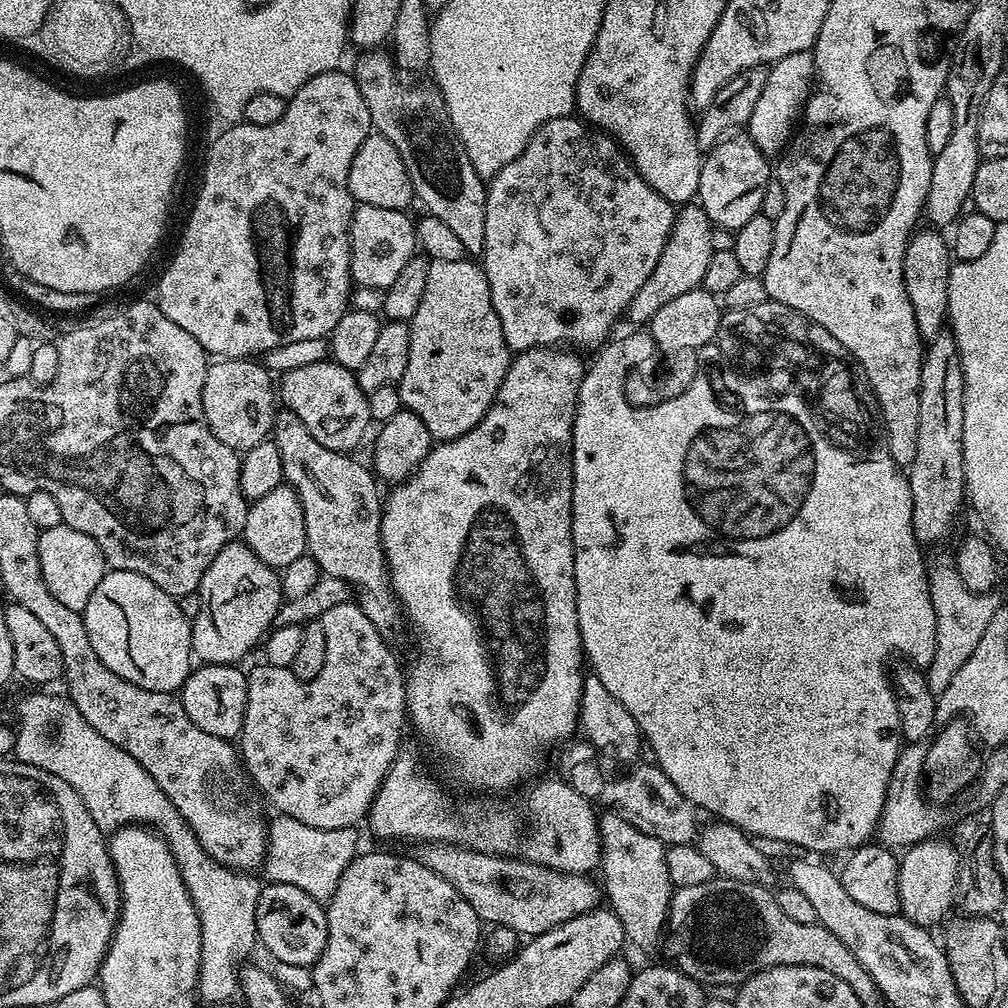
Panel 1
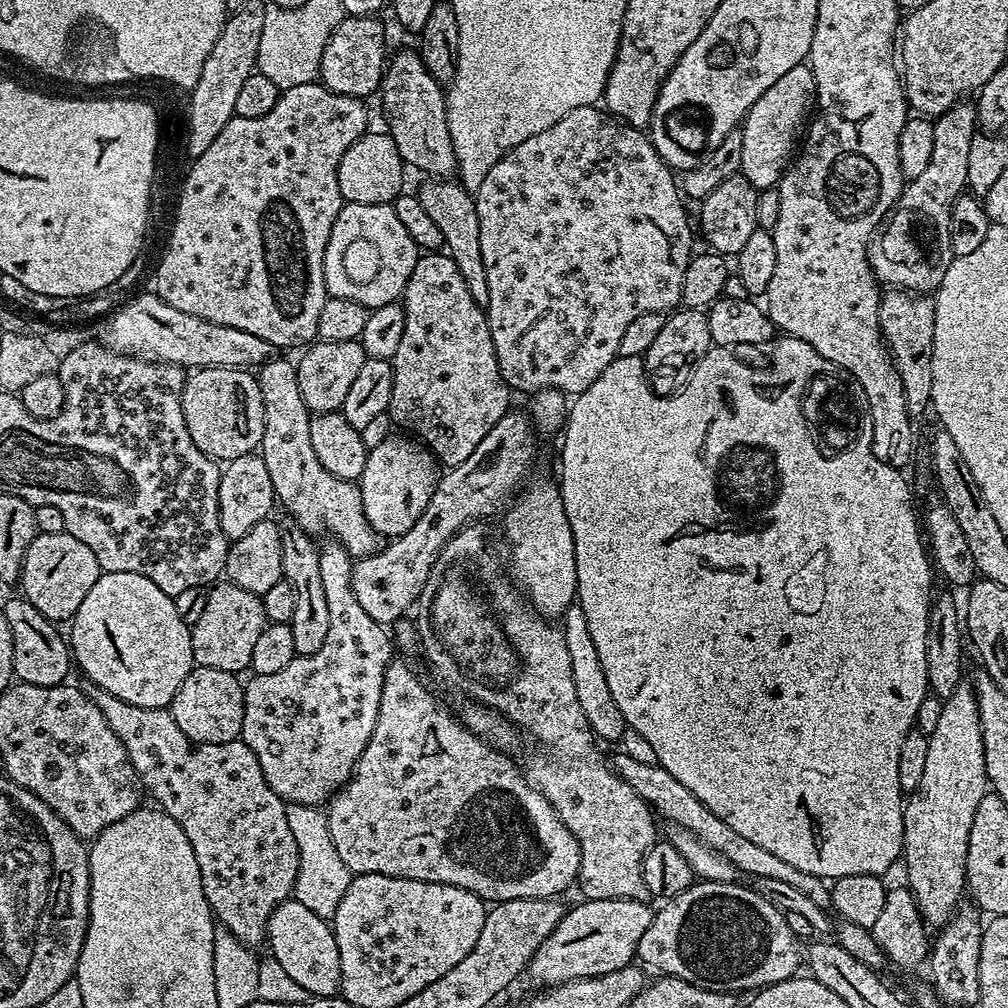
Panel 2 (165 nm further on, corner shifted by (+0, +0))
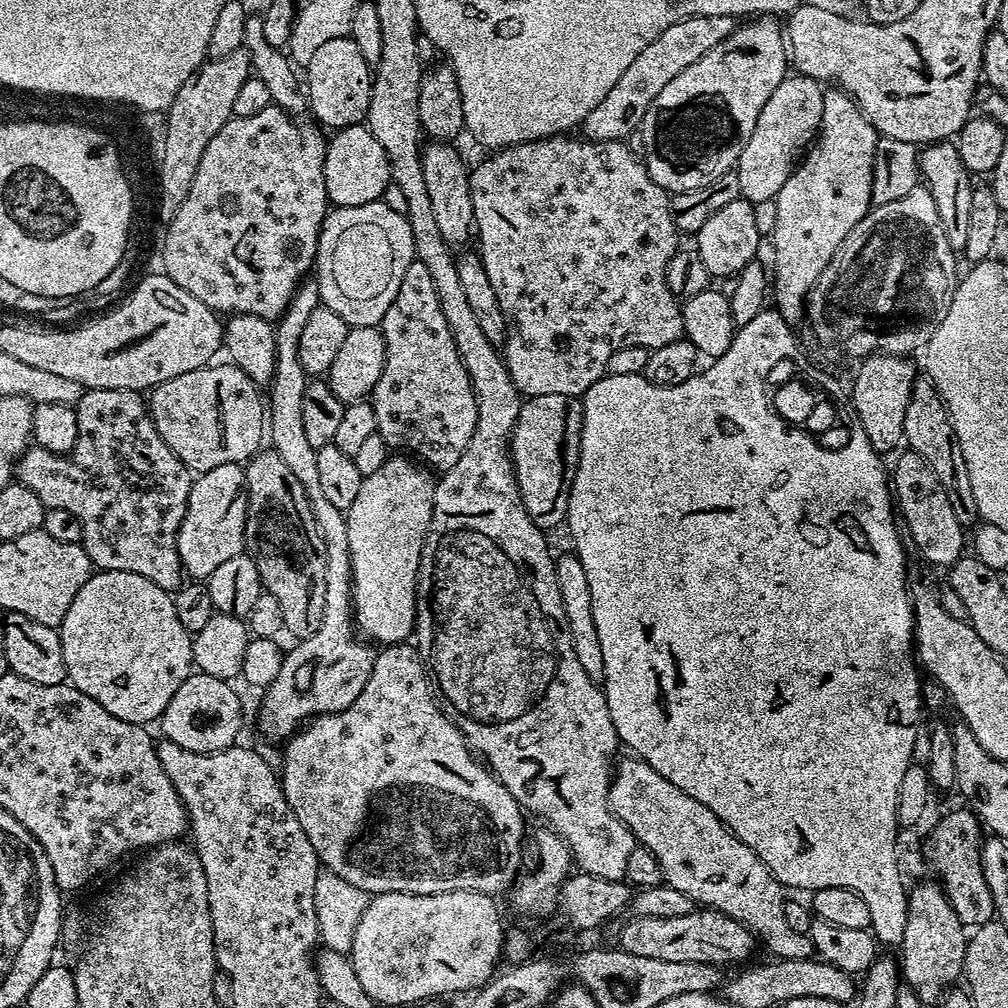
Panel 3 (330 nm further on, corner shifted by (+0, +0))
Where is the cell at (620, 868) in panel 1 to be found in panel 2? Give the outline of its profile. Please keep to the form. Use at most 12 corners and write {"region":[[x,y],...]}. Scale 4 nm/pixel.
{"region":[[483,523],[442,546],[419,647],[532,731],[584,900],[649,899],[657,817],[600,753],[563,627]]}

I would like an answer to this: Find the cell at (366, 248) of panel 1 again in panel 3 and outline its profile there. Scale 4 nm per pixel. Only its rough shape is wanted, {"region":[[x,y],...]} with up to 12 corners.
{"region":[[383,199],[324,217],[314,278],[349,328],[377,327],[413,259]]}

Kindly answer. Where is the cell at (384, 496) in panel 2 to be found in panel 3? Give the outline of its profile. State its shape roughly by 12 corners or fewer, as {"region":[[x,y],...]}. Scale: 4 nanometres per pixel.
{"region":[[393,455],[346,513],[354,624],[416,626],[436,480]]}

